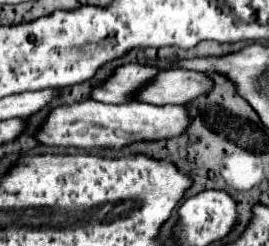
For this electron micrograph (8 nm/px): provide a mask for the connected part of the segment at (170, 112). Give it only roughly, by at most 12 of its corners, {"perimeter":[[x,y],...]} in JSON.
{"perimeter":[[84,100],[50,110],[40,144],[122,148],[188,126],[184,106]]}

